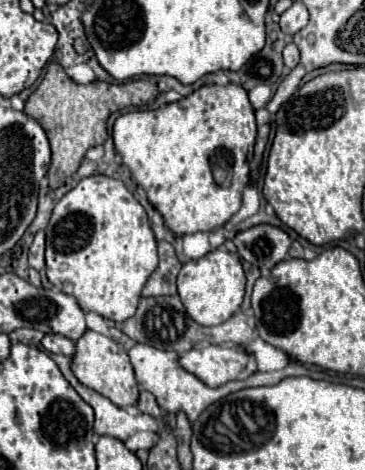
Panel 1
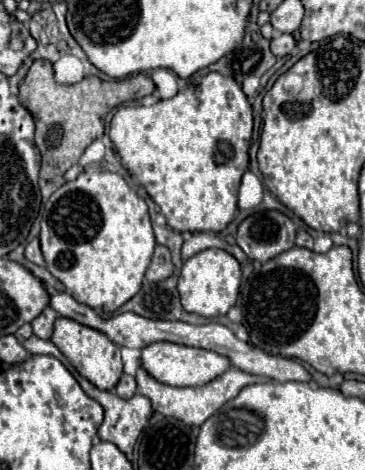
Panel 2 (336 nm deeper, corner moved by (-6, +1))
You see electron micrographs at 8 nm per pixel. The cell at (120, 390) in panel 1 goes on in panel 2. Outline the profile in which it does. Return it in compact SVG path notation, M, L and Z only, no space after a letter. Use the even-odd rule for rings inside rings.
M58 317L54 321L54 331L50 341L64 353L64 357L74 365L74 369L86 377L90 383L94 383L98 389L114 389L120 375L122 375L122 361L120 361L120 347L102 333L96 333L96 329L88 329L86 325L80 325L72 319Z

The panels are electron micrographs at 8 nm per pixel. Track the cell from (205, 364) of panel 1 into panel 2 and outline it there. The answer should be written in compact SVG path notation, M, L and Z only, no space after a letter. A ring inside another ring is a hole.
M156 341L142 349L140 363L146 369L150 377L154 377L160 383L174 385L174 387L190 387L190 385L206 385L208 381L216 379L224 369L230 367L230 361L224 355L218 355L208 349L168 343L168 341Z

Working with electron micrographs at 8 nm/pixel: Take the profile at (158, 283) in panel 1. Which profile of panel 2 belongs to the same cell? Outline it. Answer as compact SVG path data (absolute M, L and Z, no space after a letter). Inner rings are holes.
M156 245L154 255L152 255L152 263L146 271L146 279L148 281L164 281L172 273L174 273L174 265L170 259L170 251L164 245Z

